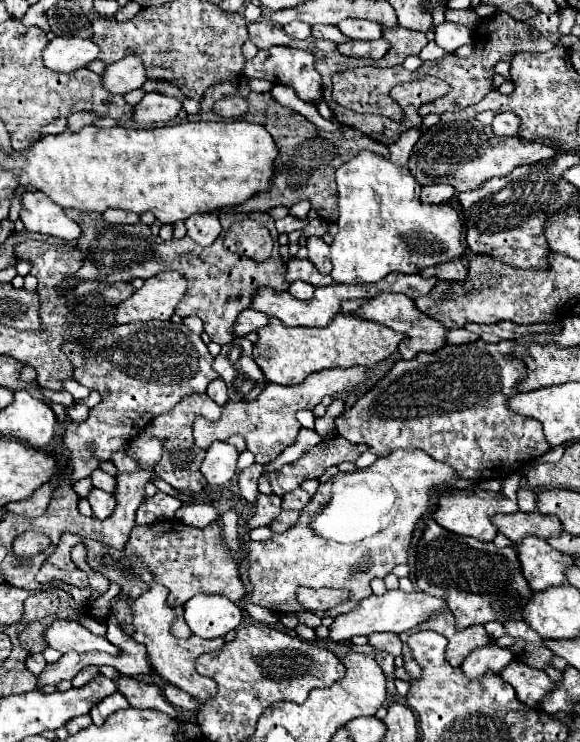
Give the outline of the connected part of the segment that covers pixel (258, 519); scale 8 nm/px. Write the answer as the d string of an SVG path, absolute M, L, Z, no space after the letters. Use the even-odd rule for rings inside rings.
M258 493L256 497L256 503L258 503L258 509L256 509L256 515L251 518L247 524L250 529L256 529L262 527L262 525L268 525L276 513L280 513L280 497L278 495L264 495L264 493Z

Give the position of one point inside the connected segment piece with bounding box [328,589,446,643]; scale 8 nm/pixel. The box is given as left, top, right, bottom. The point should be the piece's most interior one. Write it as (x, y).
(395, 611)

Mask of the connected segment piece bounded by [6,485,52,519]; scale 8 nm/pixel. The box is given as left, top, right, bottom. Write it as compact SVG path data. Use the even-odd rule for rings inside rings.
M42 485L40 489L34 491L34 495L30 499L24 499L24 501L16 501L16 503L8 503L6 509L12 511L12 513L18 513L18 515L24 515L28 519L32 517L40 517L48 503L50 503L50 495L52 495L52 487L50 485Z

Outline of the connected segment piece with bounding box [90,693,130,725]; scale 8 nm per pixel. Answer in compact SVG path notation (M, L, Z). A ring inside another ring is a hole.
M112 693L112 695L108 695L106 699L102 699L98 705L92 707L92 711L90 711L92 723L94 723L94 725L102 725L108 715L112 715L112 713L118 711L118 709L126 709L126 707L130 707L130 703L124 699L124 695Z

